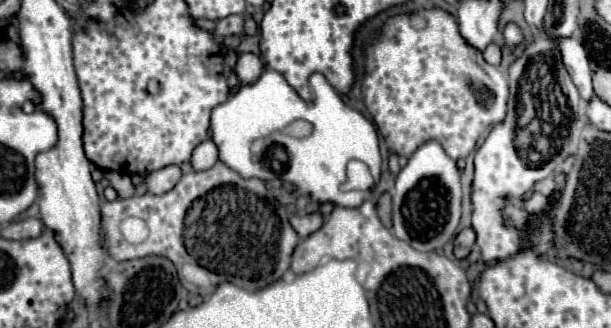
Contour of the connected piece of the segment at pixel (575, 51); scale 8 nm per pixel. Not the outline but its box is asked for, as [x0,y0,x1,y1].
[559,37,595,101]

